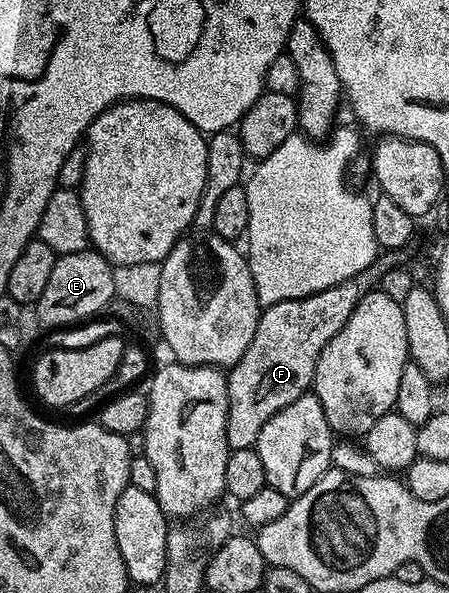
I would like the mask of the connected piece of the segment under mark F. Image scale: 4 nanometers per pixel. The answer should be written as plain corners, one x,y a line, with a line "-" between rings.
380,257
375,265
370,266
365,272
333,288
297,300
278,302
266,307
260,313
257,332
253,332
253,340
249,340
249,348
245,348
245,356
241,356
241,360
235,366
230,367
227,374
227,445
231,450
252,449
256,440
261,436
261,428
265,428
269,419
277,416
281,408
293,404
293,400
297,400
302,394
312,389
317,360
325,344
329,344
329,340
333,340
333,336
337,336
337,332
345,328
345,320
353,316
353,308
357,308
361,299
380,285
383,275
393,265
392,259
389,260
386,257

